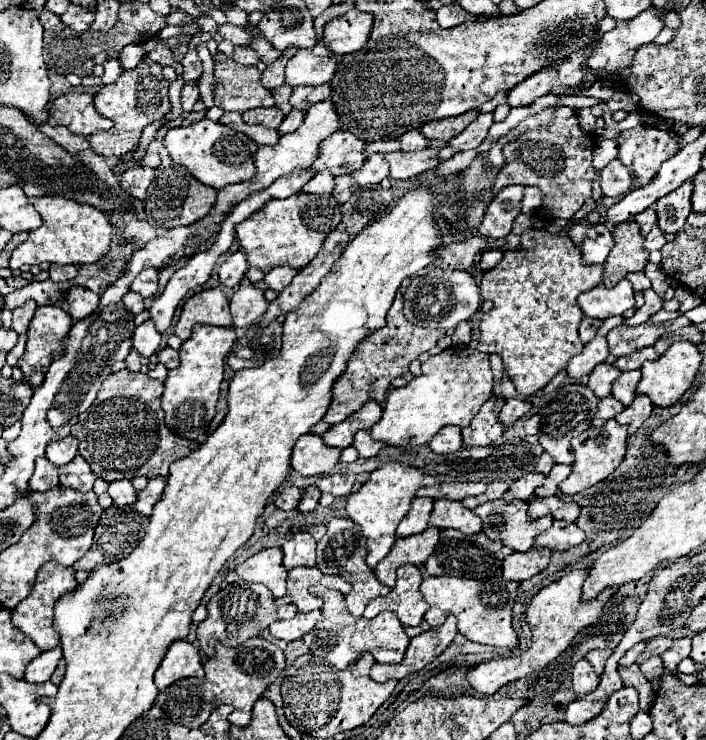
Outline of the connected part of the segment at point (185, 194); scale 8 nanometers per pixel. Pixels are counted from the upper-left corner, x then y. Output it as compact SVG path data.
M161 150L161 166L155 170L155 178L147 190L147 198L145 198L145 214L147 220L155 226L165 226L165 228L175 228L175 226L187 226L197 222L199 218L207 216L217 190L203 186L201 182L197 182L185 168L181 168L179 164L171 162L167 152Z

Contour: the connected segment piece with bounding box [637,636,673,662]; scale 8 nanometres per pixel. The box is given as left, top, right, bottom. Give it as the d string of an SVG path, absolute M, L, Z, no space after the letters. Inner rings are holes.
M667 636L651 638L651 640L647 642L647 650L643 650L643 652L639 654L637 662L643 662L643 660L647 660L647 658L649 658L649 656L653 656L653 654L663 654L667 648L671 648L671 644L673 644L673 640L671 640L671 638L667 638Z

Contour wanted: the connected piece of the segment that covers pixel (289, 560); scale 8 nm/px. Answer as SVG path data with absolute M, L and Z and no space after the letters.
M299 532L283 546L283 566L287 570L295 566L315 566L315 540L309 532Z

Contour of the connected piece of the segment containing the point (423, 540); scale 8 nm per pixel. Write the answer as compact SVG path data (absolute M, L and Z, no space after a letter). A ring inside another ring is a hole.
M427 528L419 534L407 536L407 538L397 538L393 544L393 550L375 566L375 576L379 578L381 584L393 588L395 586L395 570L403 564L423 564L429 554L433 552L435 544L439 540L439 530L437 528Z

